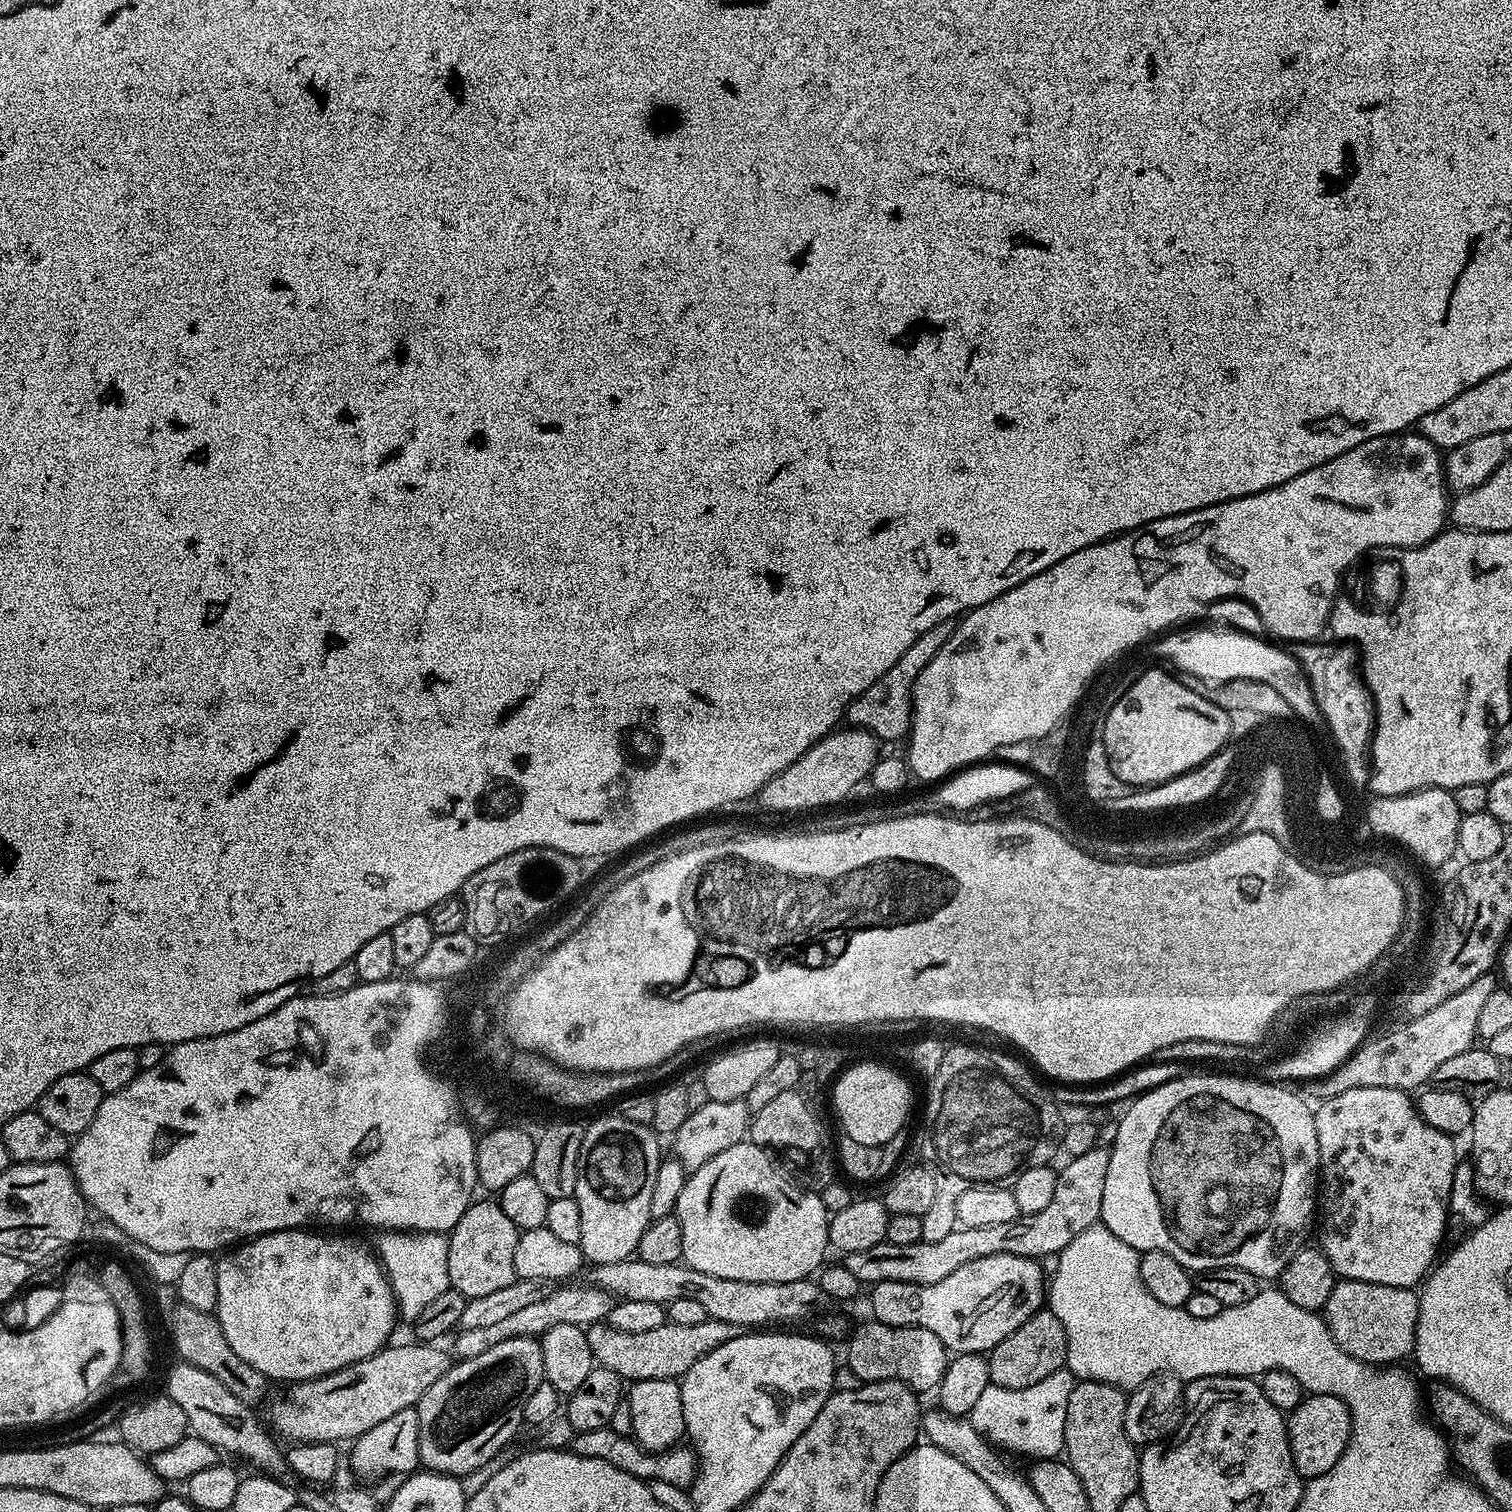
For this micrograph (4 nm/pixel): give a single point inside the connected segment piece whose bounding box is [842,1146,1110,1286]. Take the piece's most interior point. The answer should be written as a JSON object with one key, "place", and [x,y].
{"place":[1077,1201]}

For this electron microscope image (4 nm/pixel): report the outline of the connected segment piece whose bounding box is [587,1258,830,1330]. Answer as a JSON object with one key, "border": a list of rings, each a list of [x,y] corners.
{"border":[[[629,1258],[617,1264],[598,1264],[589,1267],[587,1272],[589,1285],[610,1292],[613,1297],[621,1300],[658,1302],[666,1306],[678,1298],[691,1298],[706,1309],[709,1318],[730,1322],[745,1330],[792,1326],[795,1320],[811,1321],[830,1304],[829,1296],[821,1292],[819,1283],[812,1278],[794,1282],[742,1282],[734,1278],[714,1278],[714,1274],[702,1274],[702,1270],[694,1270],[683,1262],[659,1265],[639,1258]]]}

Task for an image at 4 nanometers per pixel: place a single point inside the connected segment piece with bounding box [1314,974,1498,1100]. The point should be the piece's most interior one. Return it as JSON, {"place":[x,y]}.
{"place":[1406,1058]}

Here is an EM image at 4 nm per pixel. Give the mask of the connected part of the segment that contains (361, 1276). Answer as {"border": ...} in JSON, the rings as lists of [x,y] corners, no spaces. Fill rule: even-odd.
{"border":[[[289,1230],[287,1232],[268,1232],[265,1236],[257,1236],[251,1242],[241,1243],[239,1246],[233,1247],[231,1250],[225,1251],[223,1255],[216,1261],[218,1266],[218,1302],[216,1303],[216,1311],[214,1313],[217,1322],[222,1326],[222,1334],[226,1334],[226,1342],[230,1342],[230,1346],[234,1350],[234,1354],[238,1354],[238,1358],[242,1358],[242,1362],[250,1362],[250,1366],[254,1366],[254,1370],[258,1370],[269,1381],[288,1380],[284,1382],[299,1382],[301,1380],[313,1380],[319,1376],[325,1376],[331,1372],[342,1370],[346,1366],[350,1366],[354,1362],[362,1362],[362,1358],[370,1358],[375,1352],[379,1352],[393,1339],[392,1331],[398,1325],[398,1313],[396,1311],[396,1296],[392,1293],[392,1288],[388,1284],[388,1275],[384,1272],[384,1266],[380,1263],[377,1253],[372,1252],[364,1244],[359,1244],[356,1240],[347,1240],[344,1236],[319,1236],[316,1230]]]}

